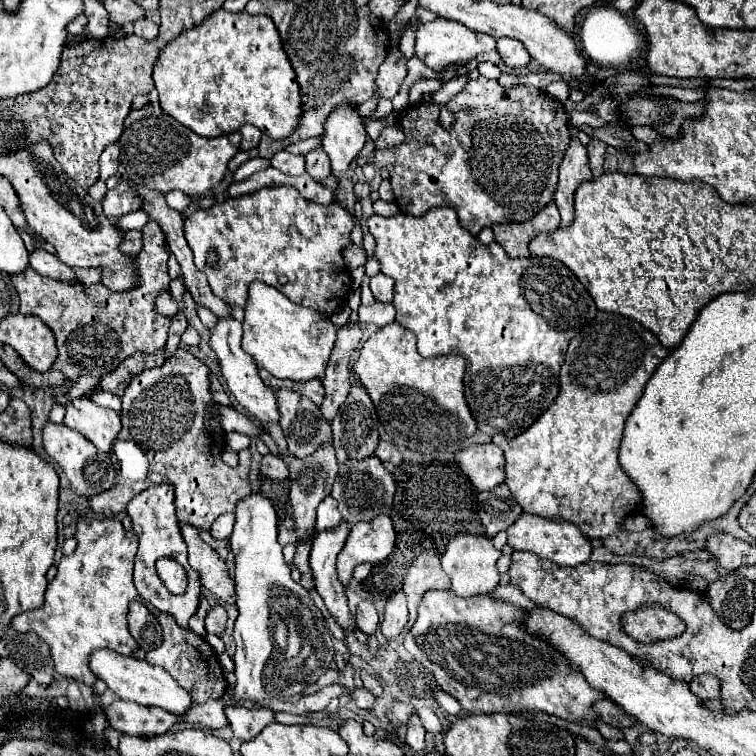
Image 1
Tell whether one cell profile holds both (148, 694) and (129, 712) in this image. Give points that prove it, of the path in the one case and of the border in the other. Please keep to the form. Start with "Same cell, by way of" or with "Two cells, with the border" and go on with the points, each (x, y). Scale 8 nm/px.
Two cells, with the border (116, 698), (131, 701), (144, 707), (159, 707), (172, 715), (182, 717)

